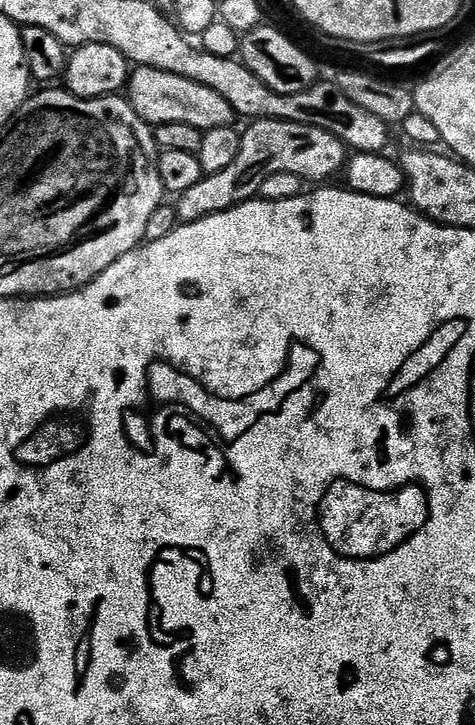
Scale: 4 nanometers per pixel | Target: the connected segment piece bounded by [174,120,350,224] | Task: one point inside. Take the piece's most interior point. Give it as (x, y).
(267, 147)

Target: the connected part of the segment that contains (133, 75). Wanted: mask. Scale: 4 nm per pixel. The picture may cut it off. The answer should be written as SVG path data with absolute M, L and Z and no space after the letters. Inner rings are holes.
M133 67L126 85L126 99L138 114L138 118L142 118L148 126L182 122L205 133L215 128L229 127L234 120L230 102L226 102L222 94L210 90L210 86L202 86L202 82L190 82L190 78L182 78L166 70Z

